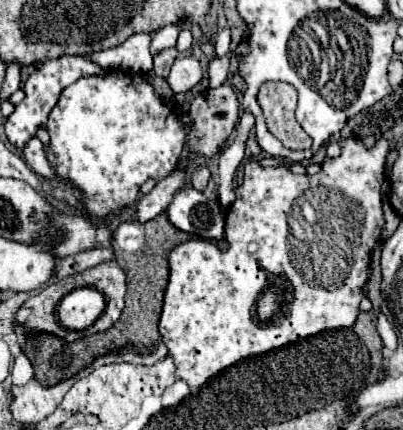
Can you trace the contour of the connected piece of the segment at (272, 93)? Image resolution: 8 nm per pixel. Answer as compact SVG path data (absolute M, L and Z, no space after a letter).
M265 83L259 91L259 103L269 131L289 149L311 147L311 137L295 119L297 91L289 83Z

